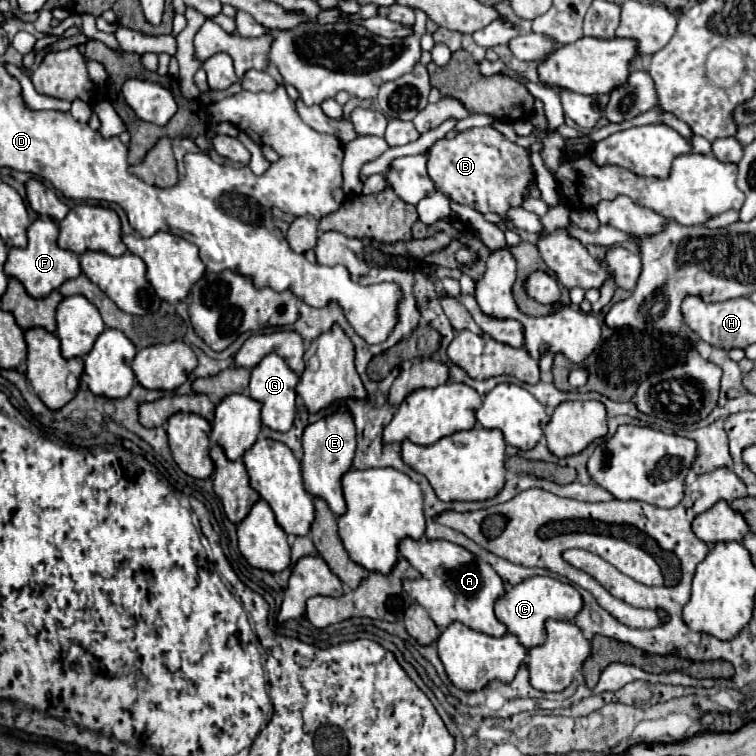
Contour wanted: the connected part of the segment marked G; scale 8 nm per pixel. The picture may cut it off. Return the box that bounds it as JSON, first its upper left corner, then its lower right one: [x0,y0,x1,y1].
[249,354,299,432]

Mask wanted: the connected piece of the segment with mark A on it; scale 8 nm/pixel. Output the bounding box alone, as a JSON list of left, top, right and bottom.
[399,538,507,638]

